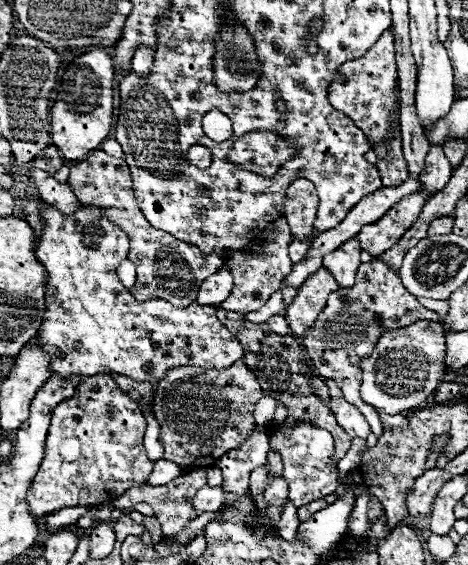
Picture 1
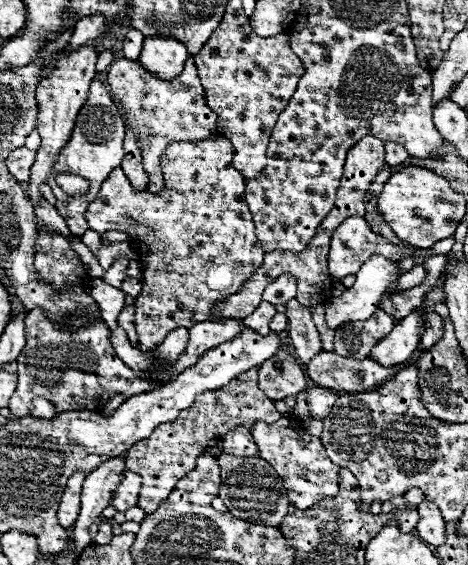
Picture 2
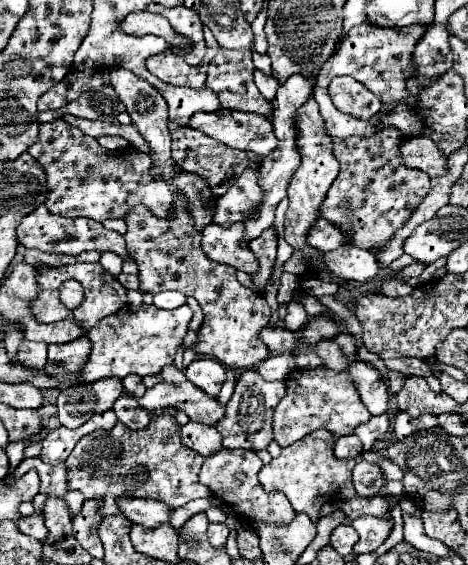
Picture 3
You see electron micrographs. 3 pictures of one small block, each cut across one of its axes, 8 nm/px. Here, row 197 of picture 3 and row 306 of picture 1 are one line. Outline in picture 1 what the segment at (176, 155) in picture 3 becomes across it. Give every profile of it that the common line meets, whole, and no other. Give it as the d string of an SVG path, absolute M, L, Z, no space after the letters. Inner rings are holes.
M216 306L216 316L240 340L240 344L244 348L244 362L256 374L256 378L258 378L264 394L288 406L288 418L284 420L286 426L291 428L299 422L304 422L308 426L318 426L318 428L328 430L334 436L334 444L336 444L332 460L338 462L340 458L344 458L344 454L350 448L350 438L336 424L336 418L332 416L332 412L312 392L310 382L308 382L308 372L312 372L312 370L306 364L306 352L300 346L300 342L296 338L292 338L292 336L282 338L282 336L274 334L266 324L258 326L258 324L246 322L244 314L234 314L234 312L222 310L220 306Z

